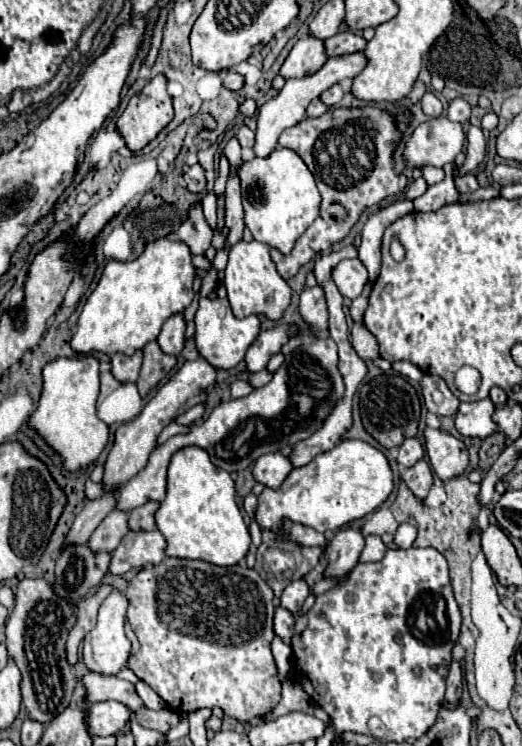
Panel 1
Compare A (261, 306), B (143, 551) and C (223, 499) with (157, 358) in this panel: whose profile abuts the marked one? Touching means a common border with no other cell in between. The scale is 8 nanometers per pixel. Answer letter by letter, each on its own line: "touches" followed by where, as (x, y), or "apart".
A: apart
B: apart
C: apart

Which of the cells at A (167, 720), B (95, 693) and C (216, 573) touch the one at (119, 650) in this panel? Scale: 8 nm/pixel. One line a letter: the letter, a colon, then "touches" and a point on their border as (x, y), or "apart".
A: apart
B: touches (103, 673)
C: touches (128, 606)

